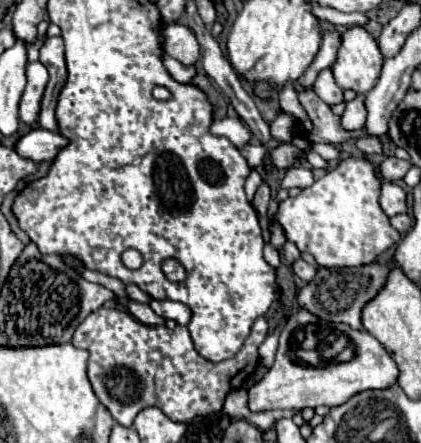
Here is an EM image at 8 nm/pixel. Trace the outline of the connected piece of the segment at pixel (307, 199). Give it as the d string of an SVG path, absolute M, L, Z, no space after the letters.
M362 158L340 160L340 164L318 178L310 188L304 188L296 198L286 198L280 202L276 212L276 222L282 226L286 240L294 242L300 252L308 252L324 268L352 268L360 264L370 264L378 254L400 242L400 232L390 224L390 218L382 212L378 204L380 182L370 162Z

